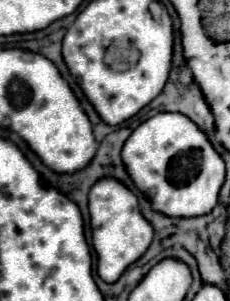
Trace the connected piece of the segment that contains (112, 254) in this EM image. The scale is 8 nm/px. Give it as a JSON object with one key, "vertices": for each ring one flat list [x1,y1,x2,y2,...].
{"vertices":[[115,178,99,180,89,192,89,214,91,214,91,240,97,252,97,276,113,284,119,280,123,270,139,260,153,240,151,224,141,216,139,202,131,190,127,190]]}

